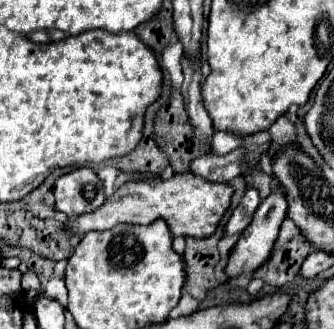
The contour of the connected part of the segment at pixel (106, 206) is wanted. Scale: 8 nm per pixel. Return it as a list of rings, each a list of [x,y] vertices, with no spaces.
[[[190,172],[174,174],[168,180],[162,180],[158,176],[150,176],[144,180],[130,180],[124,186],[120,186],[98,210],[90,212],[90,214],[82,214],[78,218],[70,218],[64,232],[68,236],[74,236],[74,234],[82,236],[90,230],[110,230],[120,222],[150,224],[156,218],[162,218],[162,220],[166,220],[166,224],[170,226],[170,232],[174,236],[204,238],[216,230],[222,214],[230,206],[232,192],[234,190],[230,184],[208,182]]]

